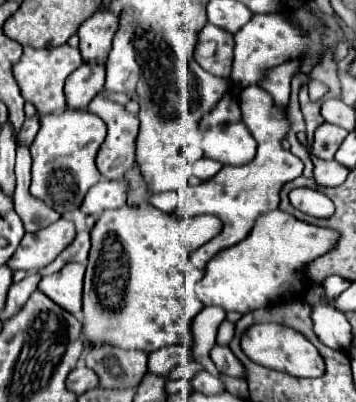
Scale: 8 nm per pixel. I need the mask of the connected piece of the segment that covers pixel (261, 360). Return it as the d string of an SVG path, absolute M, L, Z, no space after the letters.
M254 325L246 331L242 351L258 365L294 375L294 377L320 377L322 375L322 357L318 349L298 331L292 331L284 325Z

